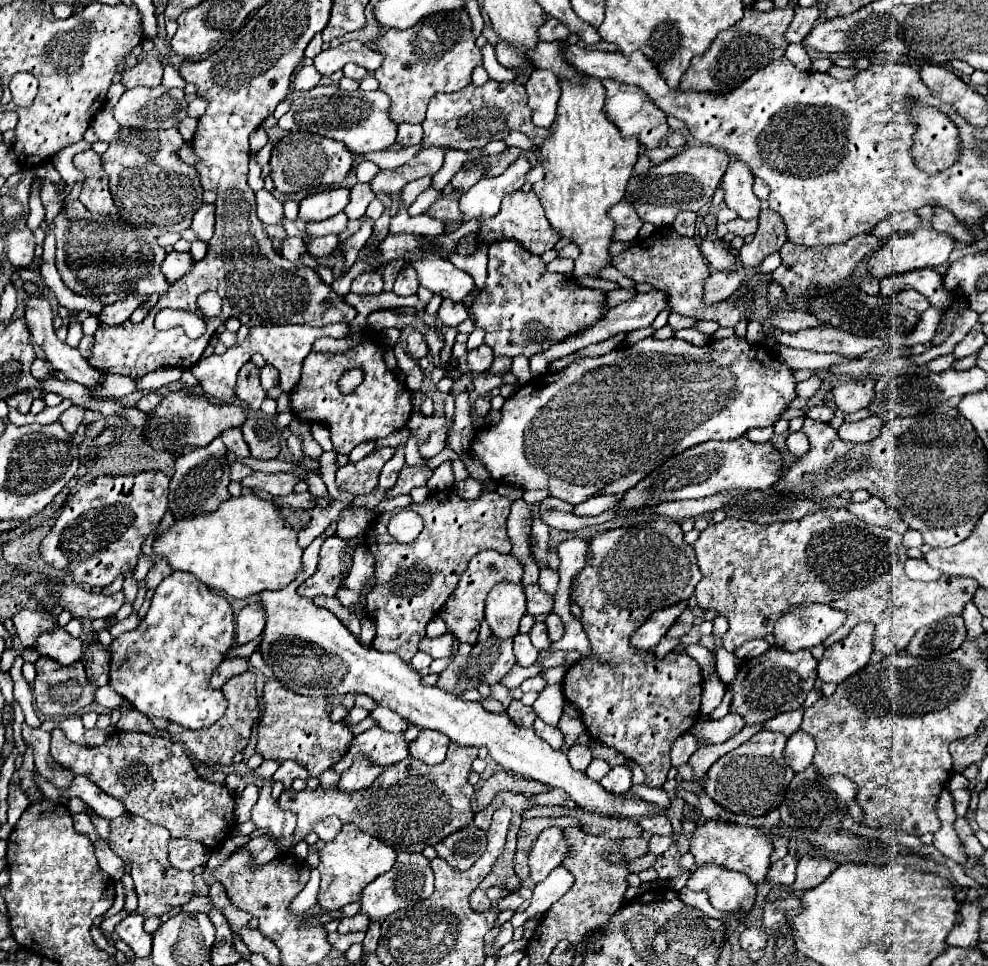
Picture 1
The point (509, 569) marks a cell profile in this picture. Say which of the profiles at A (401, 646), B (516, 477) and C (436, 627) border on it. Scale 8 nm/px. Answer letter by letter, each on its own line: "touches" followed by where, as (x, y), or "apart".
A: touches (465, 570)
B: apart
C: touches (445, 622)

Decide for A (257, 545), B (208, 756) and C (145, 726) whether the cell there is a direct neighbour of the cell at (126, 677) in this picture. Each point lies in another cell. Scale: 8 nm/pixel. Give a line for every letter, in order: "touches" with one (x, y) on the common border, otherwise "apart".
A: touches (202, 582)
B: touches (212, 723)
C: touches (137, 710)

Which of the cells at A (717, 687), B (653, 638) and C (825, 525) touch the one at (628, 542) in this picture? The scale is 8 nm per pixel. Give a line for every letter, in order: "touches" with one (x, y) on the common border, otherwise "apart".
A: touches (700, 696)
B: touches (645, 621)
C: touches (699, 568)

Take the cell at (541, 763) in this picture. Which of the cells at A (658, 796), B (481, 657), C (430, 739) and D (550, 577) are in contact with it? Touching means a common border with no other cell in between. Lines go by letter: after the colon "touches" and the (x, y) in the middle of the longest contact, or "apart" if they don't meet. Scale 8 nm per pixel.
A: touches (651, 802)
B: touches (447, 690)
C: touches (438, 731)
D: apart

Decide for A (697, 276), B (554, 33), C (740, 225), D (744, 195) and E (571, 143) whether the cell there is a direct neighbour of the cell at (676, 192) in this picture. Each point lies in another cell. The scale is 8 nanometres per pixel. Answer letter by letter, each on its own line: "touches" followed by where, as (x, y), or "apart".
A: touches (662, 227)
B: apart
C: apart
D: touches (724, 173)
E: touches (626, 185)

